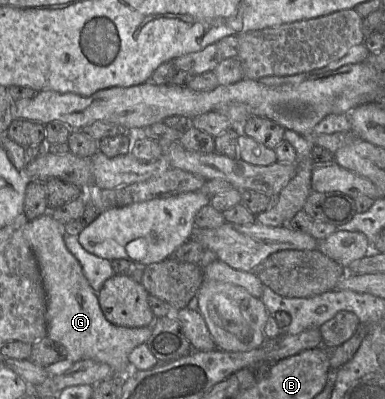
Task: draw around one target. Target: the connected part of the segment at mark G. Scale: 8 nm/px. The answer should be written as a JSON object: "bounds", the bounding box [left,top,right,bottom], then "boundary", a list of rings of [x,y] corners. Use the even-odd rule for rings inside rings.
{"bounds":[24,212,152,375],"boundary":[[[48,212],[29,220],[24,228],[38,262],[46,293],[47,337],[61,343],[74,363],[92,359],[108,364],[116,374],[126,375],[131,370],[130,352],[149,339],[152,326],[123,327],[109,322],[99,305],[97,292],[90,286],[76,257],[64,242],[64,224]]]}

